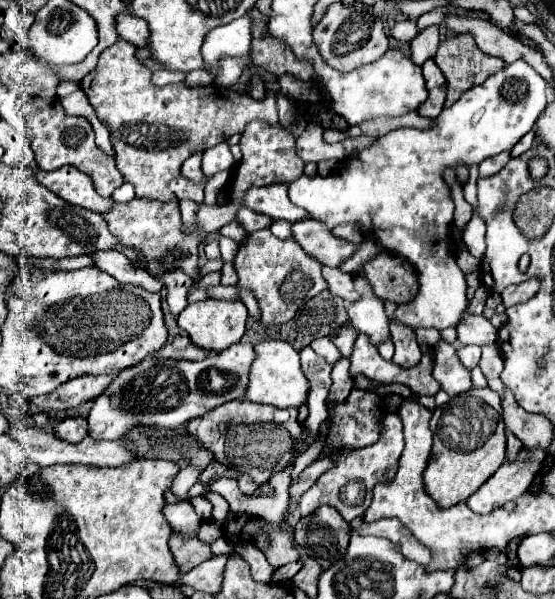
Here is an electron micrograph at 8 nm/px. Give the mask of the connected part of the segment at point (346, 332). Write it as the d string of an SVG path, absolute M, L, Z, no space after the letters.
M345 325L331 338L331 341L339 348L339 352L347 358L351 354L351 350L353 350L357 334L359 334L357 330L349 325Z

